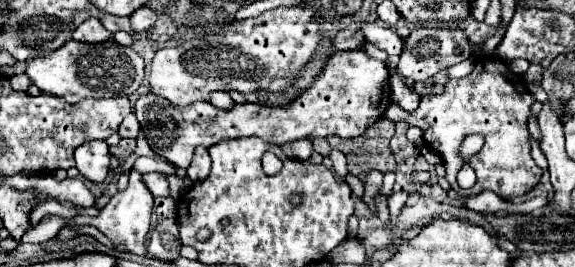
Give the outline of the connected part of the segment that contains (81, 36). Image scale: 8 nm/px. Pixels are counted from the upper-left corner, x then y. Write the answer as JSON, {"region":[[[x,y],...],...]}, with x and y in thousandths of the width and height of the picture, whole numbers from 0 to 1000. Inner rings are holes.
{"region":[[[153,67],[146,75],[125,127],[129,150],[136,157],[157,157],[157,165],[167,165],[167,157],[184,157],[191,142],[191,120],[177,97],[177,82],[170,67]]]}

